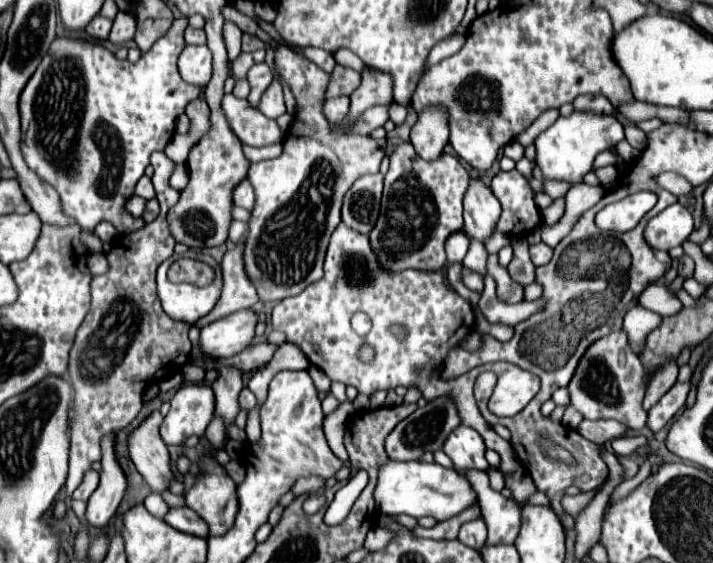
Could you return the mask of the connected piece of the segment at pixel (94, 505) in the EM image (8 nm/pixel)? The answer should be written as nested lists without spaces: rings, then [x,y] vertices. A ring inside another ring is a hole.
[[[105,436],[105,440],[101,442],[103,448],[103,470],[101,470],[101,482],[97,486],[97,490],[91,494],[87,510],[85,510],[85,518],[89,522],[91,530],[103,530],[109,520],[113,518],[123,492],[125,492],[125,476],[115,460],[115,452],[113,452],[113,436]]]

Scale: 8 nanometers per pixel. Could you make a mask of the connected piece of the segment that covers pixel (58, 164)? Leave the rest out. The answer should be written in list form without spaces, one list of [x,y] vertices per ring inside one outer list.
[[[187,18],[175,20],[169,32],[159,38],[149,52],[141,54],[137,64],[117,60],[103,46],[69,38],[55,38],[37,72],[21,92],[21,154],[27,166],[37,172],[39,178],[59,192],[65,212],[71,214],[83,228],[81,242],[91,254],[101,252],[101,240],[93,234],[101,220],[111,222],[121,234],[145,226],[143,220],[121,218],[121,204],[133,196],[133,188],[149,166],[151,154],[161,152],[173,138],[177,118],[185,114],[187,104],[201,96],[201,88],[185,82],[177,70],[177,58],[185,48],[185,28]]]

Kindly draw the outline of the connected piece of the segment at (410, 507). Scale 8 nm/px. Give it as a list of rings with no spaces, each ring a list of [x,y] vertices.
[[[387,460],[379,468],[377,476],[377,486],[373,492],[375,504],[383,514],[407,514],[413,518],[421,516],[433,516],[435,520],[447,520],[461,510],[469,508],[477,500],[475,490],[471,484],[465,480],[465,476],[457,474],[455,470],[443,468],[435,462],[397,462],[397,460]]]

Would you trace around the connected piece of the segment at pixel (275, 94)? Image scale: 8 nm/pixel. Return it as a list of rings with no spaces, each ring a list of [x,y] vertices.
[[[274,78],[271,86],[265,90],[265,94],[259,102],[259,110],[269,118],[279,118],[287,112],[285,110],[285,100],[283,100],[283,86],[277,79]]]

